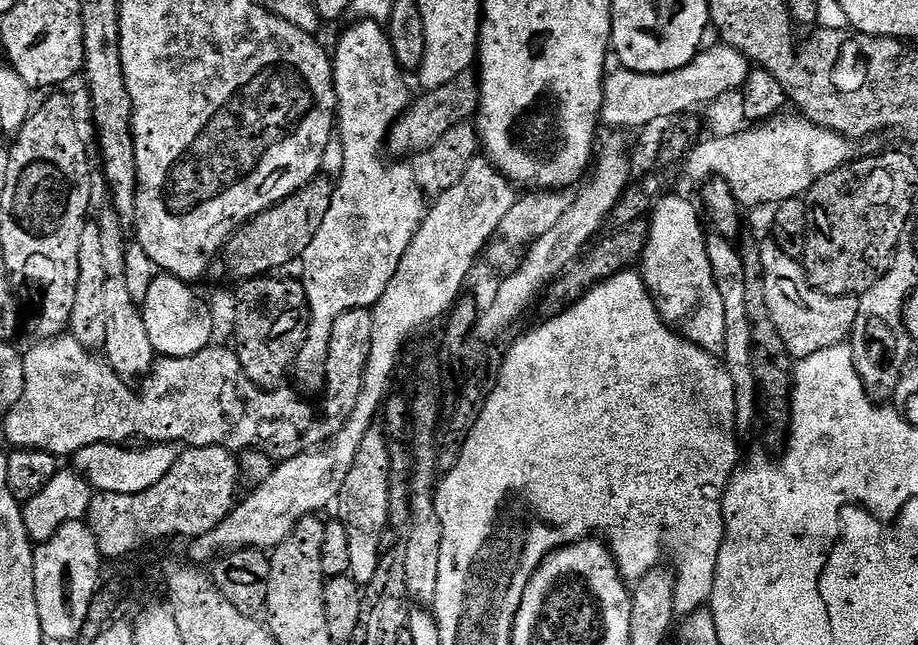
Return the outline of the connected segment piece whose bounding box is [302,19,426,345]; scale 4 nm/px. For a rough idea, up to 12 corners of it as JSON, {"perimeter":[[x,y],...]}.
{"perimeter":[[385,27],[331,53],[340,181],[302,257],[308,340],[371,309],[420,228]]}

